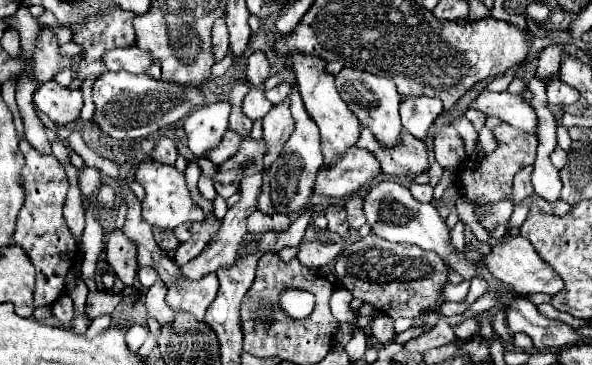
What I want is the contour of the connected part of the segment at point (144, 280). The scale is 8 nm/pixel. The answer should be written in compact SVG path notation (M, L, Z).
M139 268L139 282L145 286L145 288L151 288L157 280L159 280L159 274L153 270L153 268Z

